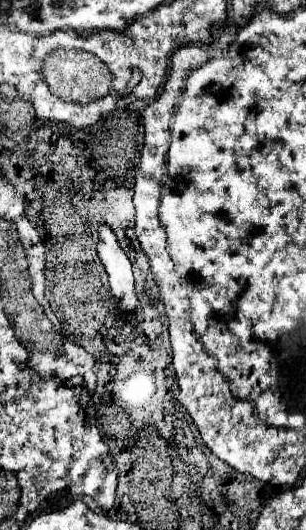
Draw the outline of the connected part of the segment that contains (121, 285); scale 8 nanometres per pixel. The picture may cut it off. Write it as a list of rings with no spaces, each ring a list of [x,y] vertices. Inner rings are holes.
[[[100,225],[98,235],[100,235],[98,257],[110,277],[110,291],[118,299],[120,313],[126,313],[130,321],[136,323],[134,311],[138,307],[138,299],[134,293],[134,277],[132,277],[130,259],[120,249],[114,231],[108,225]]]

